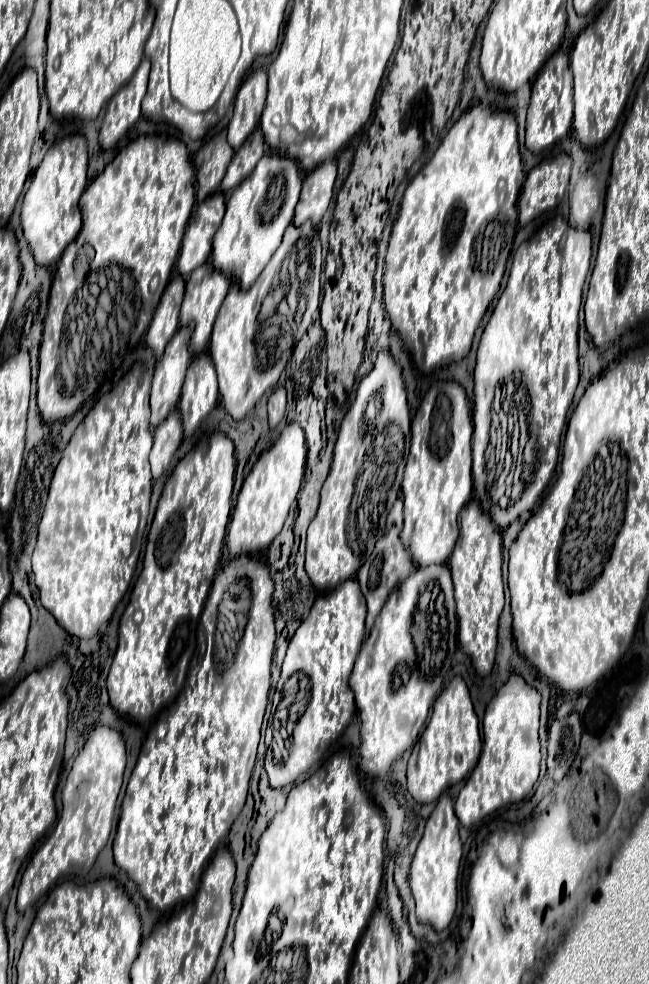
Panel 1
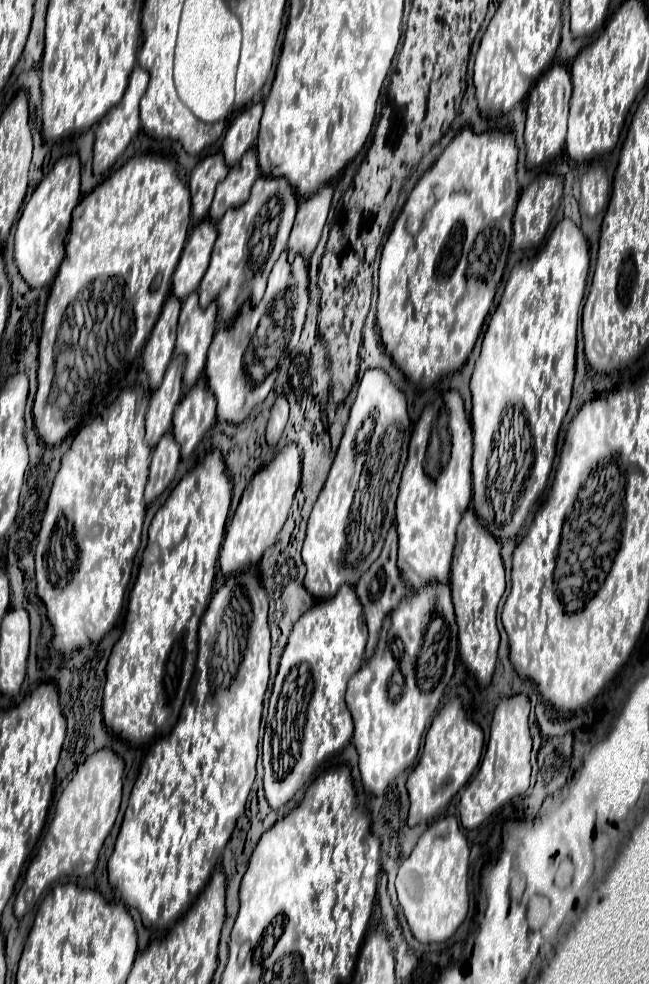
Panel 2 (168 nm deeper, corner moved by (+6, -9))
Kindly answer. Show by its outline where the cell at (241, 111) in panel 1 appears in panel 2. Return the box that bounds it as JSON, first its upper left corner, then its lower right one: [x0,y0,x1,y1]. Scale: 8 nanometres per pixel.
[223,103,263,167]

